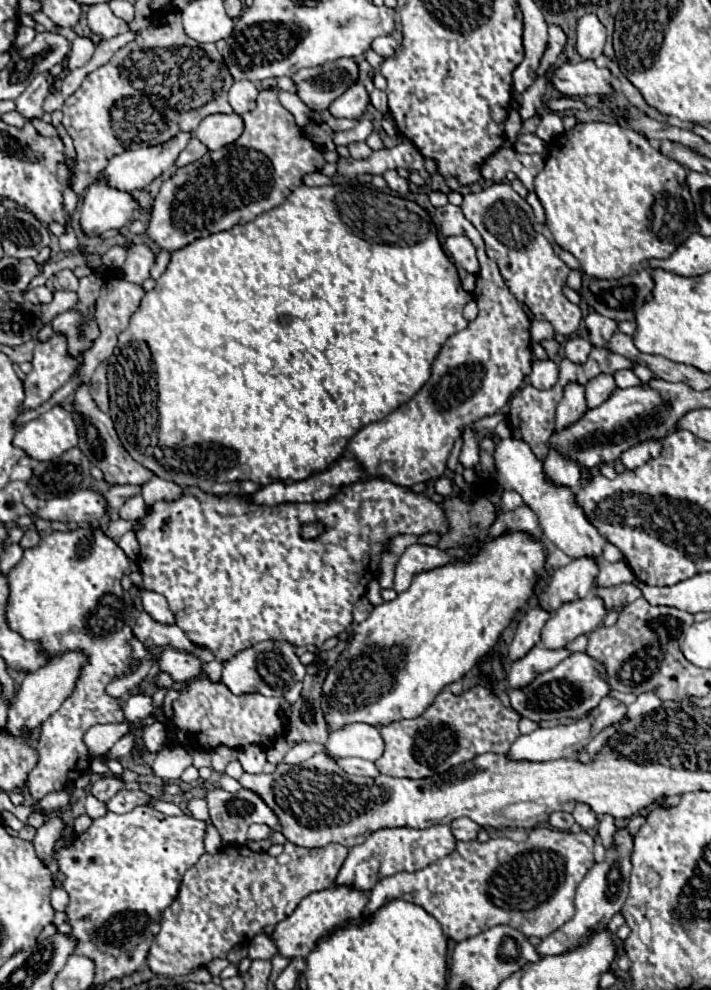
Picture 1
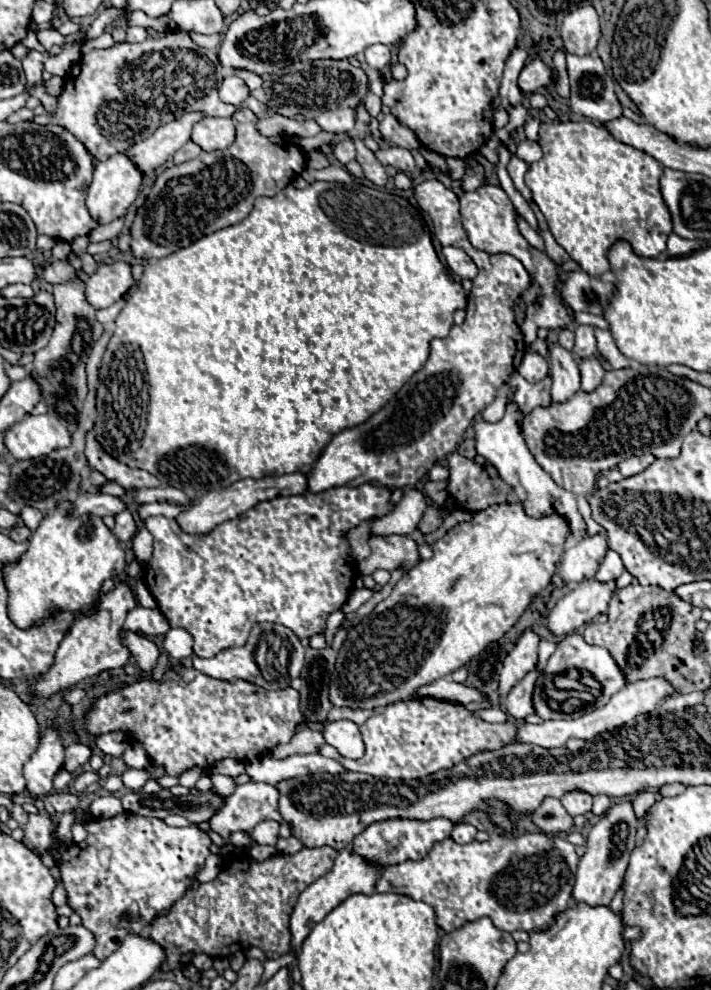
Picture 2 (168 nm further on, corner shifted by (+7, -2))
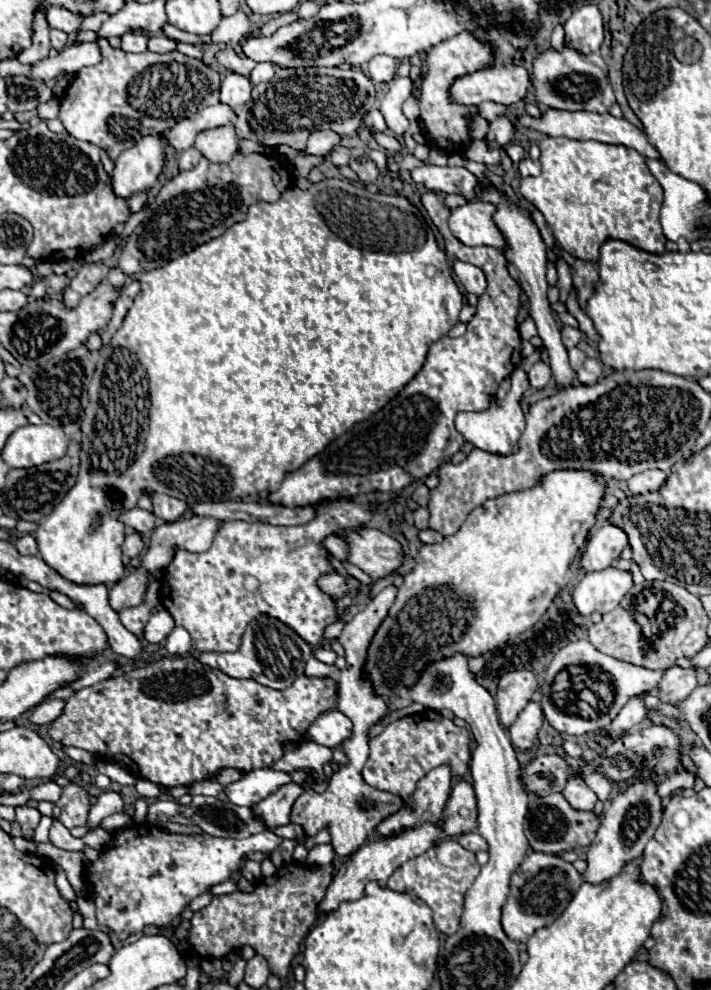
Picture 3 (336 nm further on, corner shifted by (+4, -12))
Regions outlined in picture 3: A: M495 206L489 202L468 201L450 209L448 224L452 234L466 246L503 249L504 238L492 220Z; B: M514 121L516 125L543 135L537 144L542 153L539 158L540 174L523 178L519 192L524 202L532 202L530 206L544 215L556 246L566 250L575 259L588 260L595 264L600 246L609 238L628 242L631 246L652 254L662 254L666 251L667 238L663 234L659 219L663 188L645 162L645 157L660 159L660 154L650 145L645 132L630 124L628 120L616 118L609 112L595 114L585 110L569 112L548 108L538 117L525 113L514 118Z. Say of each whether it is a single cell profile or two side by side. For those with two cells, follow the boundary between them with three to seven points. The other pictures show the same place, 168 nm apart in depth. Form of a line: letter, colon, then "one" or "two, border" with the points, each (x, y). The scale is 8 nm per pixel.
A: one
B: two, border (543, 136), (596, 139), (605, 143), (621, 143), (633, 147), (645, 156)

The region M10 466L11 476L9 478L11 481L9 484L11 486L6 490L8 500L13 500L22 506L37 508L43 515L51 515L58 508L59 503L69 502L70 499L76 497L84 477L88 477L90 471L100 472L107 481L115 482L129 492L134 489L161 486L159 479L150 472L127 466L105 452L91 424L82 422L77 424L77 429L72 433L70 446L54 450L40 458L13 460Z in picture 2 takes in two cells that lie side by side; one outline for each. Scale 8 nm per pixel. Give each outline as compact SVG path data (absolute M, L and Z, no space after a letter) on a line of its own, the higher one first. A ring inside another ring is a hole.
M79 422L77 429L72 433L72 444L66 448L52 451L40 458L16 461L10 464L11 481L6 490L8 500L15 501L22 506L37 508L43 515L51 515L58 508L59 503L70 501L76 497L81 489L84 477L88 477L90 469L85 457L86 432L92 428L91 424Z
M93 427L86 432L85 457L90 471L100 472L107 481L112 481L125 490L131 492L134 489L160 487L159 479L146 470L133 468L119 462L111 456L99 443Z

